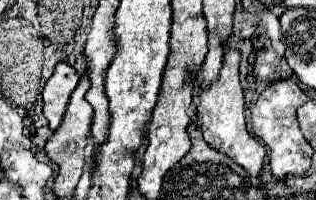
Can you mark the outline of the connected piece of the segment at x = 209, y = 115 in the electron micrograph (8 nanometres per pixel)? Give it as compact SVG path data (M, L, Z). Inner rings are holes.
M226 42L226 52L224 52L224 60L222 60L222 70L220 76L216 78L216 82L202 90L198 88L196 92L196 124L200 126L204 140L218 152L230 156L236 164L240 164L250 176L258 176L262 170L262 160L266 156L264 146L252 138L246 130L246 116L244 116L244 92L240 86L240 78L238 78L238 64L240 64L240 52L234 50L228 42Z

